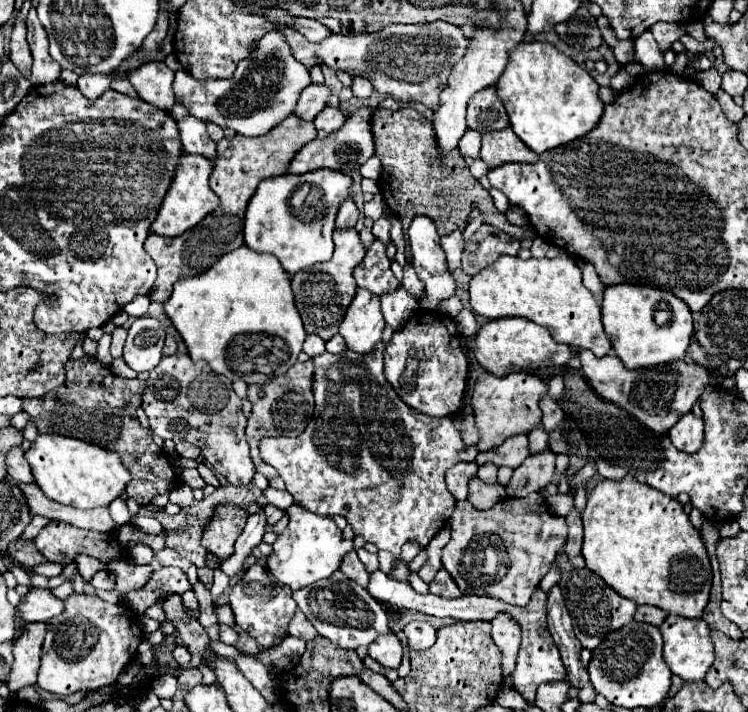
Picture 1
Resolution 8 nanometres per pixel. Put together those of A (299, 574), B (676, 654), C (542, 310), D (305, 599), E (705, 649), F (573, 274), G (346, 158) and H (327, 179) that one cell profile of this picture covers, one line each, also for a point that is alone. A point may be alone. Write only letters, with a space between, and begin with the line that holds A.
A
B E
C F
D
G
H

